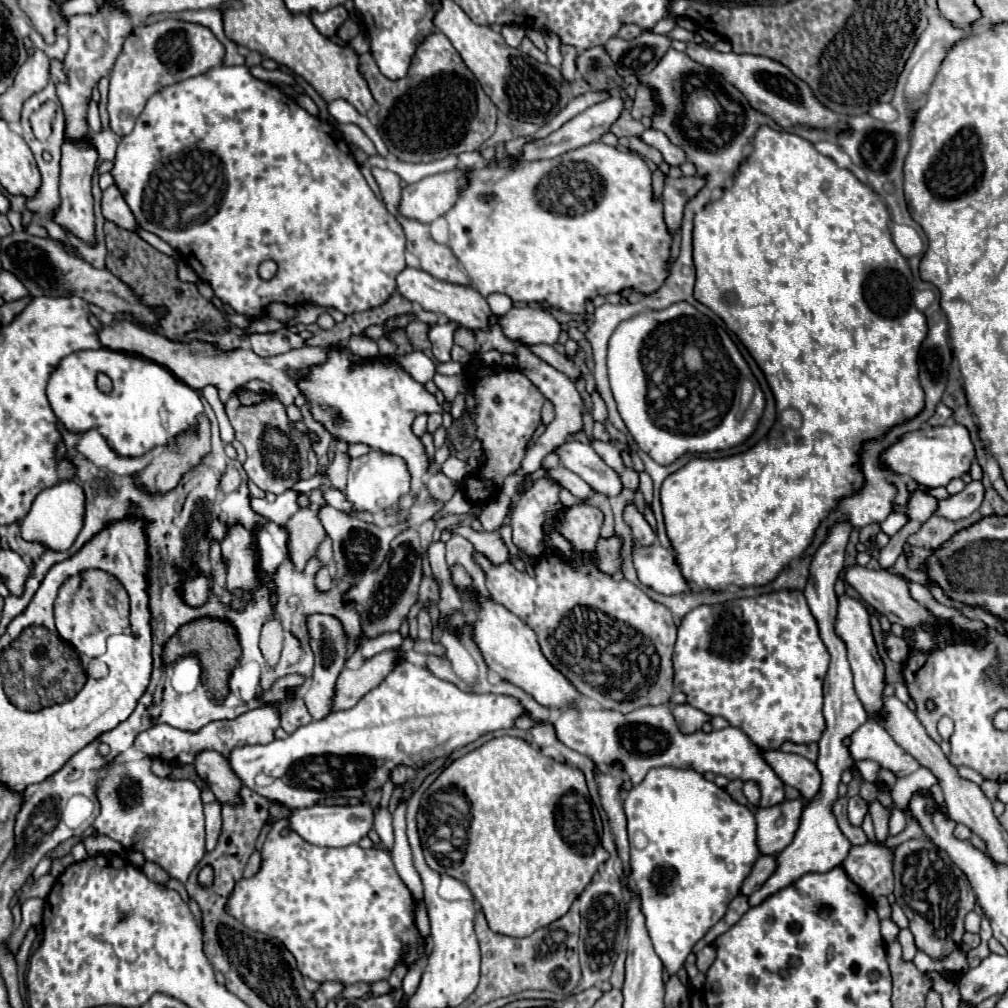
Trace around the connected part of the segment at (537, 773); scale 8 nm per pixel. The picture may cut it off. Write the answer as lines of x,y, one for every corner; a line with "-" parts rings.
508,735
490,739
488,743
448,765
431,786
454,786
464,791
470,801
474,823
470,823
470,843
462,855
440,853
432,849
432,833
426,833
426,827
422,825
420,833
426,863
440,875
446,873
470,887
494,933
508,937
528,937
536,929
564,917
574,899
584,891
592,875
598,871
598,865
608,859
608,851
602,847
594,829
592,803
584,773
576,767
570,767
568,763
558,763
542,755
524,739

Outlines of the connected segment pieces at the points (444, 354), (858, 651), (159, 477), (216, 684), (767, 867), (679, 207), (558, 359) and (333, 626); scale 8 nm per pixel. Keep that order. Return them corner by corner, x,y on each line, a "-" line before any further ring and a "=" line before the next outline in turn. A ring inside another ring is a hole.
456,321
434,323
428,329
428,339
432,343
432,353
438,361
450,361
450,349
454,345
454,333
460,325
=
844,593
838,597
838,613
834,623
836,635
846,643
848,649
848,661
854,673
854,687
862,703
866,703
866,711
870,711
870,717
874,717
874,711
878,711
878,703
882,703
882,689
884,689
884,665
878,657
876,643
870,629
870,617
862,601
854,599
852,595
=
206,417
202,419
202,435
198,435
198,439
186,439
186,451
170,451
170,447
160,447
158,451
152,451
150,455
144,457
142,467
144,481
140,483
140,487
150,493
154,483
154,491
166,495
180,483
184,473
194,469
208,453
210,453
210,421
-
156,483
160,483
160,487
=
198,619
194,623
188,623
186,627
180,627
178,633
164,645
162,661
166,665
172,665
176,659
186,657
186,655
198,657
198,661
202,665
204,685
208,687
208,691
212,693
212,697
218,703
224,703
224,699
228,695
230,673
238,665
238,657
240,657
240,645
234,635
234,629
222,621
212,621
212,619
=
766,855
760,857
760,859
754,863
750,875
744,879
744,883
742,883
742,887
740,887
740,895
750,895
750,893
756,891
758,887
762,887
762,883
774,873
774,869
776,869
776,859
774,859
774,857
766,857
=
696,175
694,177
680,177
680,179
666,177
662,203
664,203
664,223
666,223
666,229
670,235
674,235
680,229
684,205
690,197
694,197
698,193
698,189
702,185
704,185
702,179
698,179
=
542,345
542,347
530,347
530,351
534,351
540,359
544,359
546,363
550,363
552,367
556,367
558,371
562,371
564,375
568,375
572,381
574,379
578,379
580,377
580,371
578,371
578,367
570,361
570,359
566,359
564,355
560,355
552,345
=
310,615
308,627
310,627
310,645
316,655
316,665
314,665
314,675
308,681
310,685
302,697
304,697
304,703
310,711
310,715
314,719
322,719
330,713
330,695
334,695
334,683
336,683
340,671
344,669
346,639
344,639
344,631
342,631
340,621
330,615

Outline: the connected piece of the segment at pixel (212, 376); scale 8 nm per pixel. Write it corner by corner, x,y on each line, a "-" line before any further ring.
110,321
104,323
98,329
98,339
104,347
112,349
112,351
124,351
124,353
134,353
134,355
142,355
158,365
166,365
168,371
172,371
180,381
184,381
186,385
190,385
192,389
200,391
206,385
214,385
218,389
220,401
226,404
228,399
234,395
234,391
244,385
246,381
252,379
260,379
270,383
272,387
272,395
284,405
292,405
298,395
298,387
294,387
294,375
298,375
298,371
302,371
302,367
306,367
306,363
318,363
318,359
322,359
322,349
320,347
300,347
300,349
292,349
288,353
276,355
276,357
258,357
254,355
254,351
250,351
250,347
240,347
238,351
230,351
230,355
218,355
218,351
206,351
206,347
182,347
182,343
170,343
168,339
162,339
162,335
154,335
150,331
144,331
128,321

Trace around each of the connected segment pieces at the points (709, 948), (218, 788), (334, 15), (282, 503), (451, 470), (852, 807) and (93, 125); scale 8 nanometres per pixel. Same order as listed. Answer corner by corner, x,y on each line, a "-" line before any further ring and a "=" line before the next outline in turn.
706,945
702,951
698,951
698,961
696,961
696,967
702,971
702,973
706,973
708,971
708,967
714,963
714,959
716,959
716,945
=
208,749
200,751
194,757
194,769
200,775
200,779
210,787
218,801
238,803
238,787
242,787
242,783
238,783
230,767
226,767
224,755
=
342,5
334,7
334,9
326,11
326,13
316,13
316,11
314,11
314,15
310,15
314,27
316,27
324,37
332,37
332,35
342,27
342,23
346,21
346,17
348,17
348,11
346,11
=
284,491
282,495
276,497
274,503
268,503
266,499
258,499
258,497
250,497
250,507
254,513
262,515
268,521
274,521
278,525
286,523
286,519
290,515
294,515
298,511
298,503
296,503
296,491
=
452,456
449,457
441,467
442,472
452,480
461,482
465,477
466,463
=
860,795
848,799
848,821
850,821
854,827
860,827
860,825
862,825
866,813
868,813
868,803
866,803
=
90,99
90,103
88,103
88,127
92,131
100,131
102,129
100,117
98,117
98,103
94,99

